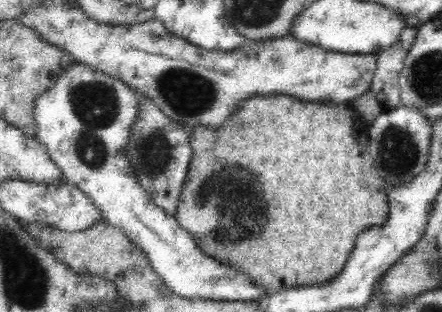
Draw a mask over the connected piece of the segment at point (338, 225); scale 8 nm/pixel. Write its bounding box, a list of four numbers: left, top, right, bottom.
[174,95,390,294]

